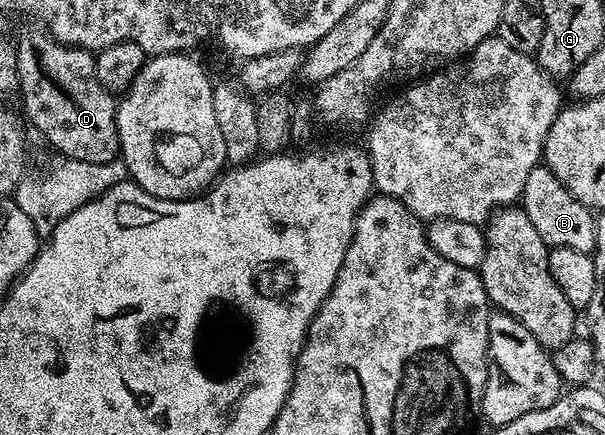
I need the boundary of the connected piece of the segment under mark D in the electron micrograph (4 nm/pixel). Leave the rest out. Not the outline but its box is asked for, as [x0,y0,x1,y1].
[17,22,120,163]

